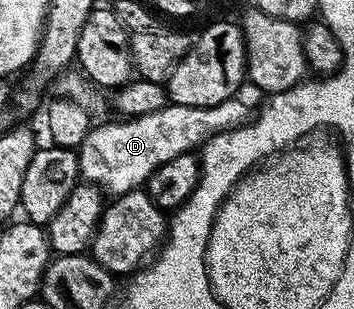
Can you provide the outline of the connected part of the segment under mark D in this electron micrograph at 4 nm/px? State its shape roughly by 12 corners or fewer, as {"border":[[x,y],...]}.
{"border":[[232,97],[91,127],[81,179],[112,196],[249,121]]}

